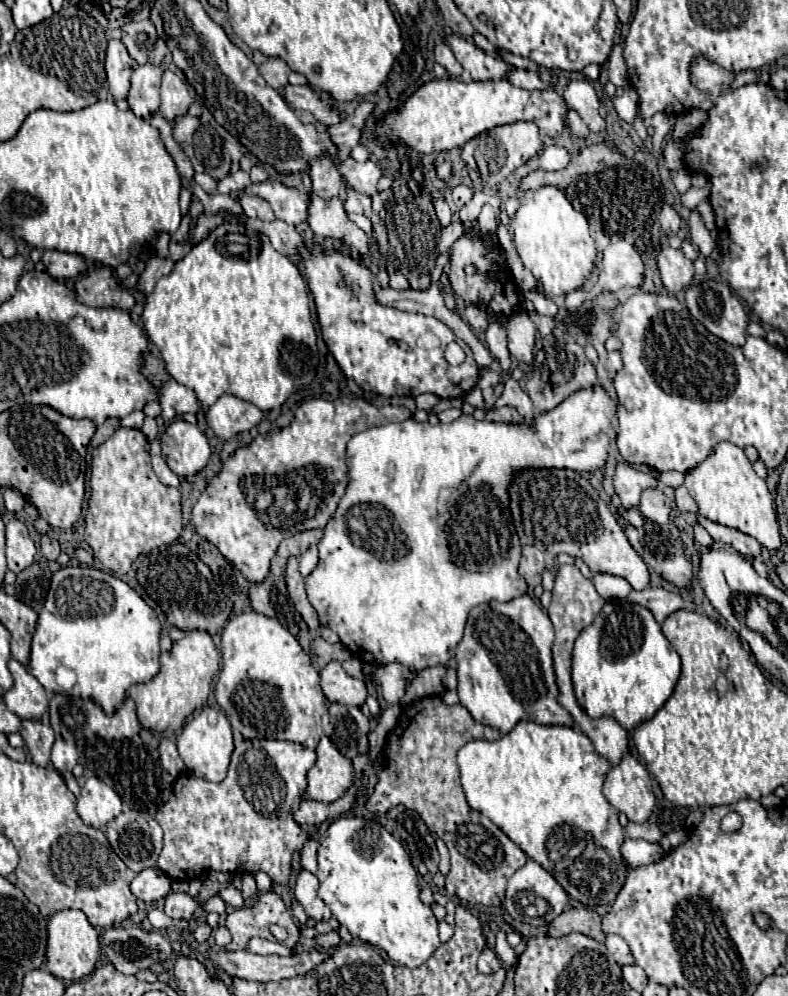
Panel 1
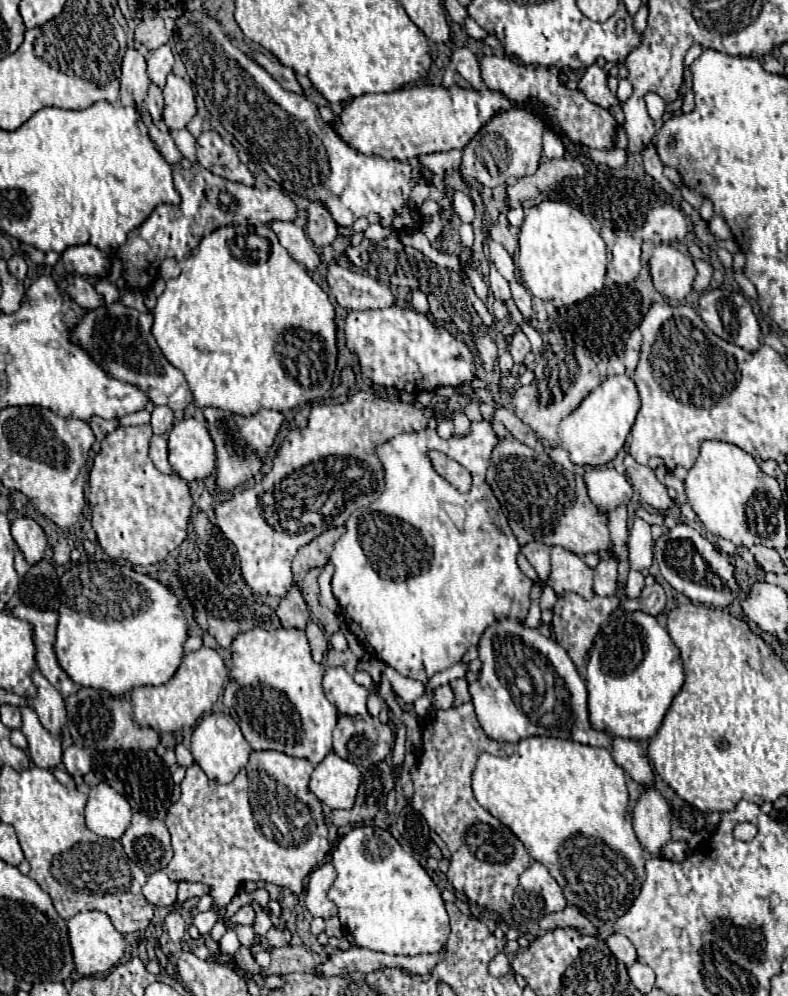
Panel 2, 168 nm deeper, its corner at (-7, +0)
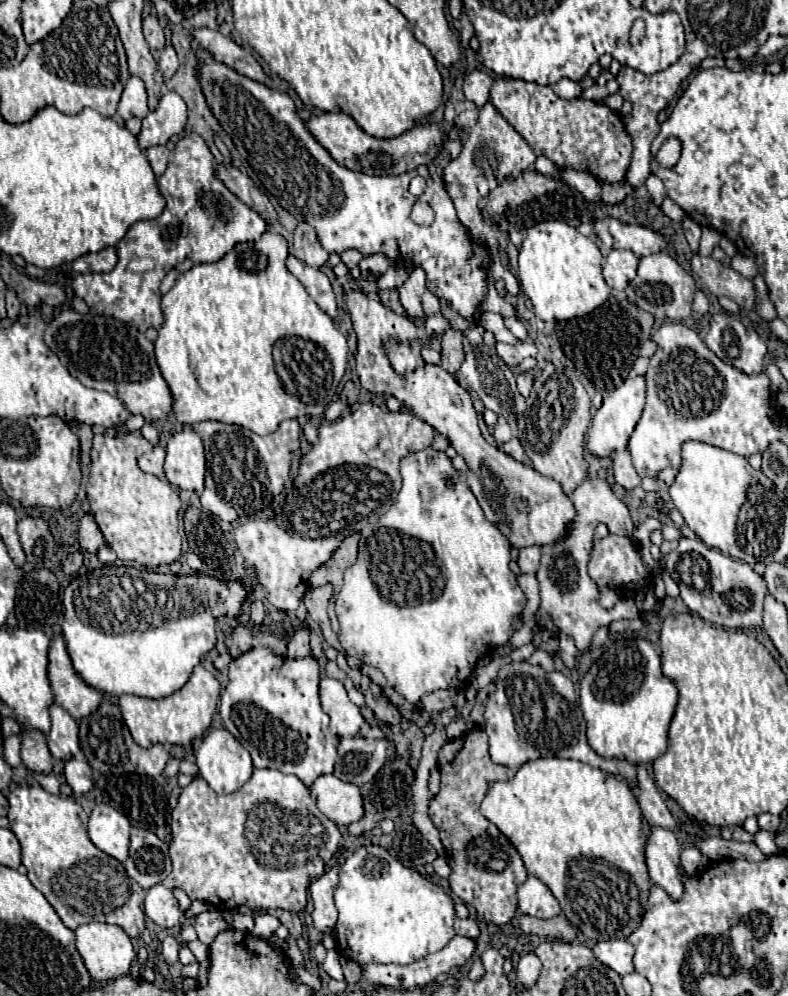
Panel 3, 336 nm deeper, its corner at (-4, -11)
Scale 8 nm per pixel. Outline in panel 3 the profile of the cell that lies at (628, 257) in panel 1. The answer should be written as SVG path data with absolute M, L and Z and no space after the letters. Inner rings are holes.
M611 250L609 256L605 258L605 264L603 264L605 282L613 290L625 290L629 280L633 280L633 276L637 274L637 264L639 264L639 258L633 252Z

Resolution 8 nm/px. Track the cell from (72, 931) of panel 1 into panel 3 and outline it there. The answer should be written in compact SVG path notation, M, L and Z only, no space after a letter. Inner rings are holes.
M91 922L83 924L75 930L77 936L77 950L81 958L85 960L85 966L89 968L89 974L93 980L115 980L119 976L129 974L131 964L137 958L137 952L133 948L131 938L125 934L123 928L113 926L113 924L101 924L101 922Z

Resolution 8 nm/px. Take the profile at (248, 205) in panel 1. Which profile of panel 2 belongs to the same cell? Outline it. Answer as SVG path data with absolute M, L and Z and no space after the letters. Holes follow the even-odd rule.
M270 221L270 229L278 235L282 247L298 261L302 263L308 271L316 269L320 265L320 255L314 251L312 243L308 241L306 233L302 227L288 223L288 221Z

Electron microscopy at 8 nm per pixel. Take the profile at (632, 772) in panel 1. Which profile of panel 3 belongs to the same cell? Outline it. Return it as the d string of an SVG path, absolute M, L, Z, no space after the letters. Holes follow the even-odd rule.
M651 828L651 836L645 848L649 876L651 882L663 888L671 900L681 900L685 890L687 874L679 864L679 854L681 846L673 832L665 828Z

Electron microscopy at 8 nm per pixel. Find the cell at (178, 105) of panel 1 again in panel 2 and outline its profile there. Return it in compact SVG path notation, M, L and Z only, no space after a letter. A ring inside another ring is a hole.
M174 73L168 75L164 87L164 123L174 129L186 129L188 121L196 115L196 101L192 87Z

